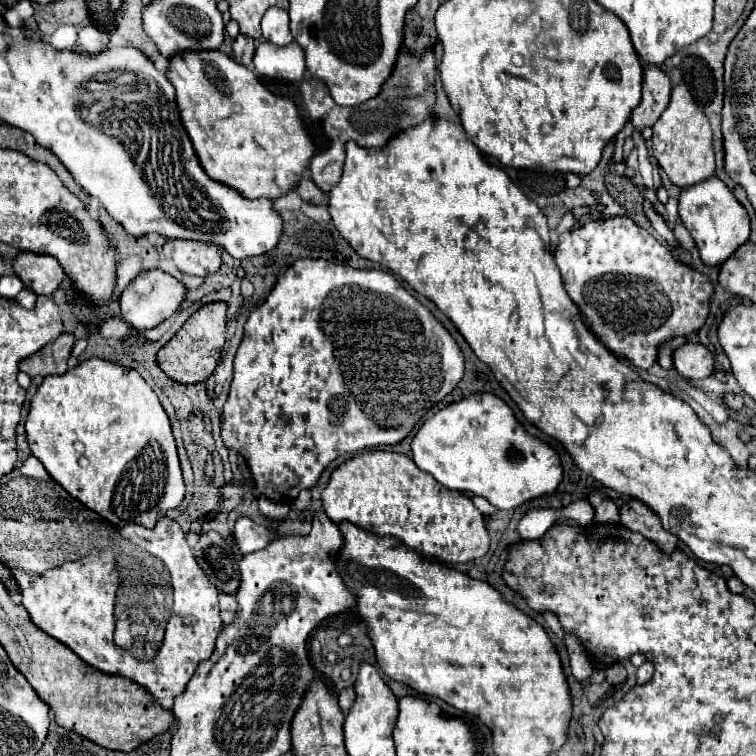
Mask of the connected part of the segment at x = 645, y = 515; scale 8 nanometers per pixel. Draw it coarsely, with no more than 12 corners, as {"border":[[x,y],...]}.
{"border":[[640,500],[620,506],[620,522],[632,532],[672,552],[678,538]]}

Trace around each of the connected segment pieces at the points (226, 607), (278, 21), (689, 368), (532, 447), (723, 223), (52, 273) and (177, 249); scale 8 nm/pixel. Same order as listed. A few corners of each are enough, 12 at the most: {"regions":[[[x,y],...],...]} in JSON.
{"regions":[[[220,594],[222,622],[232,622],[236,614],[236,598]],[[278,6],[262,16],[262,36],[276,46],[294,38],[288,12]],[[698,342],[674,352],[674,368],[688,380],[714,372],[714,354]],[[490,392],[412,440],[446,488],[498,510],[552,496],[558,452]],[[716,176],[682,190],[678,214],[702,262],[750,236],[746,208]],[[20,252],[14,270],[36,294],[52,294],[66,276],[52,256]],[[196,240],[164,244],[184,274],[210,276],[222,266],[218,246]]]}

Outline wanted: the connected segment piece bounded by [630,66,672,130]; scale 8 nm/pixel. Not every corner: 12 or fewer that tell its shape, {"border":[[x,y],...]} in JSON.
{"border":[[644,70],[642,102],[630,116],[636,130],[654,126],[668,106],[670,78]]}

